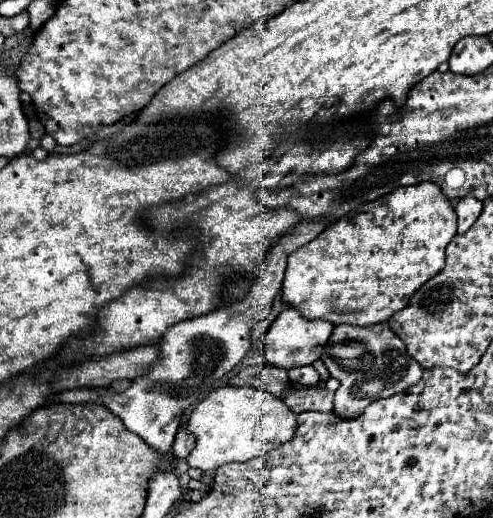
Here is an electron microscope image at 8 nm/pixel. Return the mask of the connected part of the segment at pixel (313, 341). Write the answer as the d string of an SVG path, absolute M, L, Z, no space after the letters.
M283 309L277 319L271 323L271 327L265 331L261 339L261 353L265 355L267 363L281 367L281 369L293 369L311 365L321 357L321 349L325 349L325 341L329 341L329 333L333 331L333 325L323 319L303 319L299 309Z

